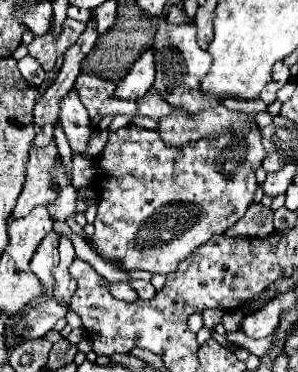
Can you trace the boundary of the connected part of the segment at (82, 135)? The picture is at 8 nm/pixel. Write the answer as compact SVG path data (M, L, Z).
M69 90L65 98L59 102L59 122L69 138L69 144L75 152L85 152L87 150L87 140L91 136L91 126L89 126L89 114L85 106L79 100L77 90Z

